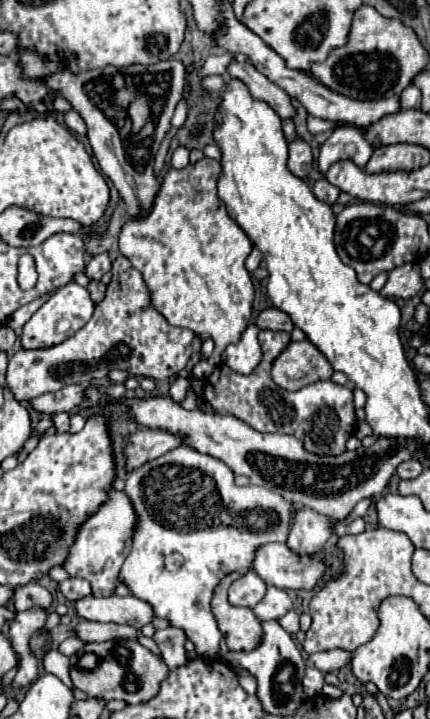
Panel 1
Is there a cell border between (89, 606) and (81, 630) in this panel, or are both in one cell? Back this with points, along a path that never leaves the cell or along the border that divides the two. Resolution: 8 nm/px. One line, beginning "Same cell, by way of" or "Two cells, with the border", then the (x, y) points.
Two cells, with the border (80, 619), (102, 623), (112, 622), (122, 625), (131, 625), (133, 628), (140, 630)

